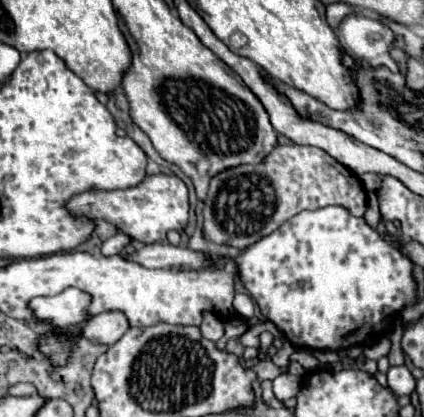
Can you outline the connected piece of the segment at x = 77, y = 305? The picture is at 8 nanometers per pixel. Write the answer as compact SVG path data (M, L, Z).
M67 288L61 294L55 294L55 296L41 296L41 298L33 298L31 300L31 308L33 308L35 316L53 320L53 324L57 328L65 328L69 324L77 324L77 322L89 318L87 312L85 312L87 306L89 306L89 296L85 292L81 292L81 290L77 290L77 288Z

